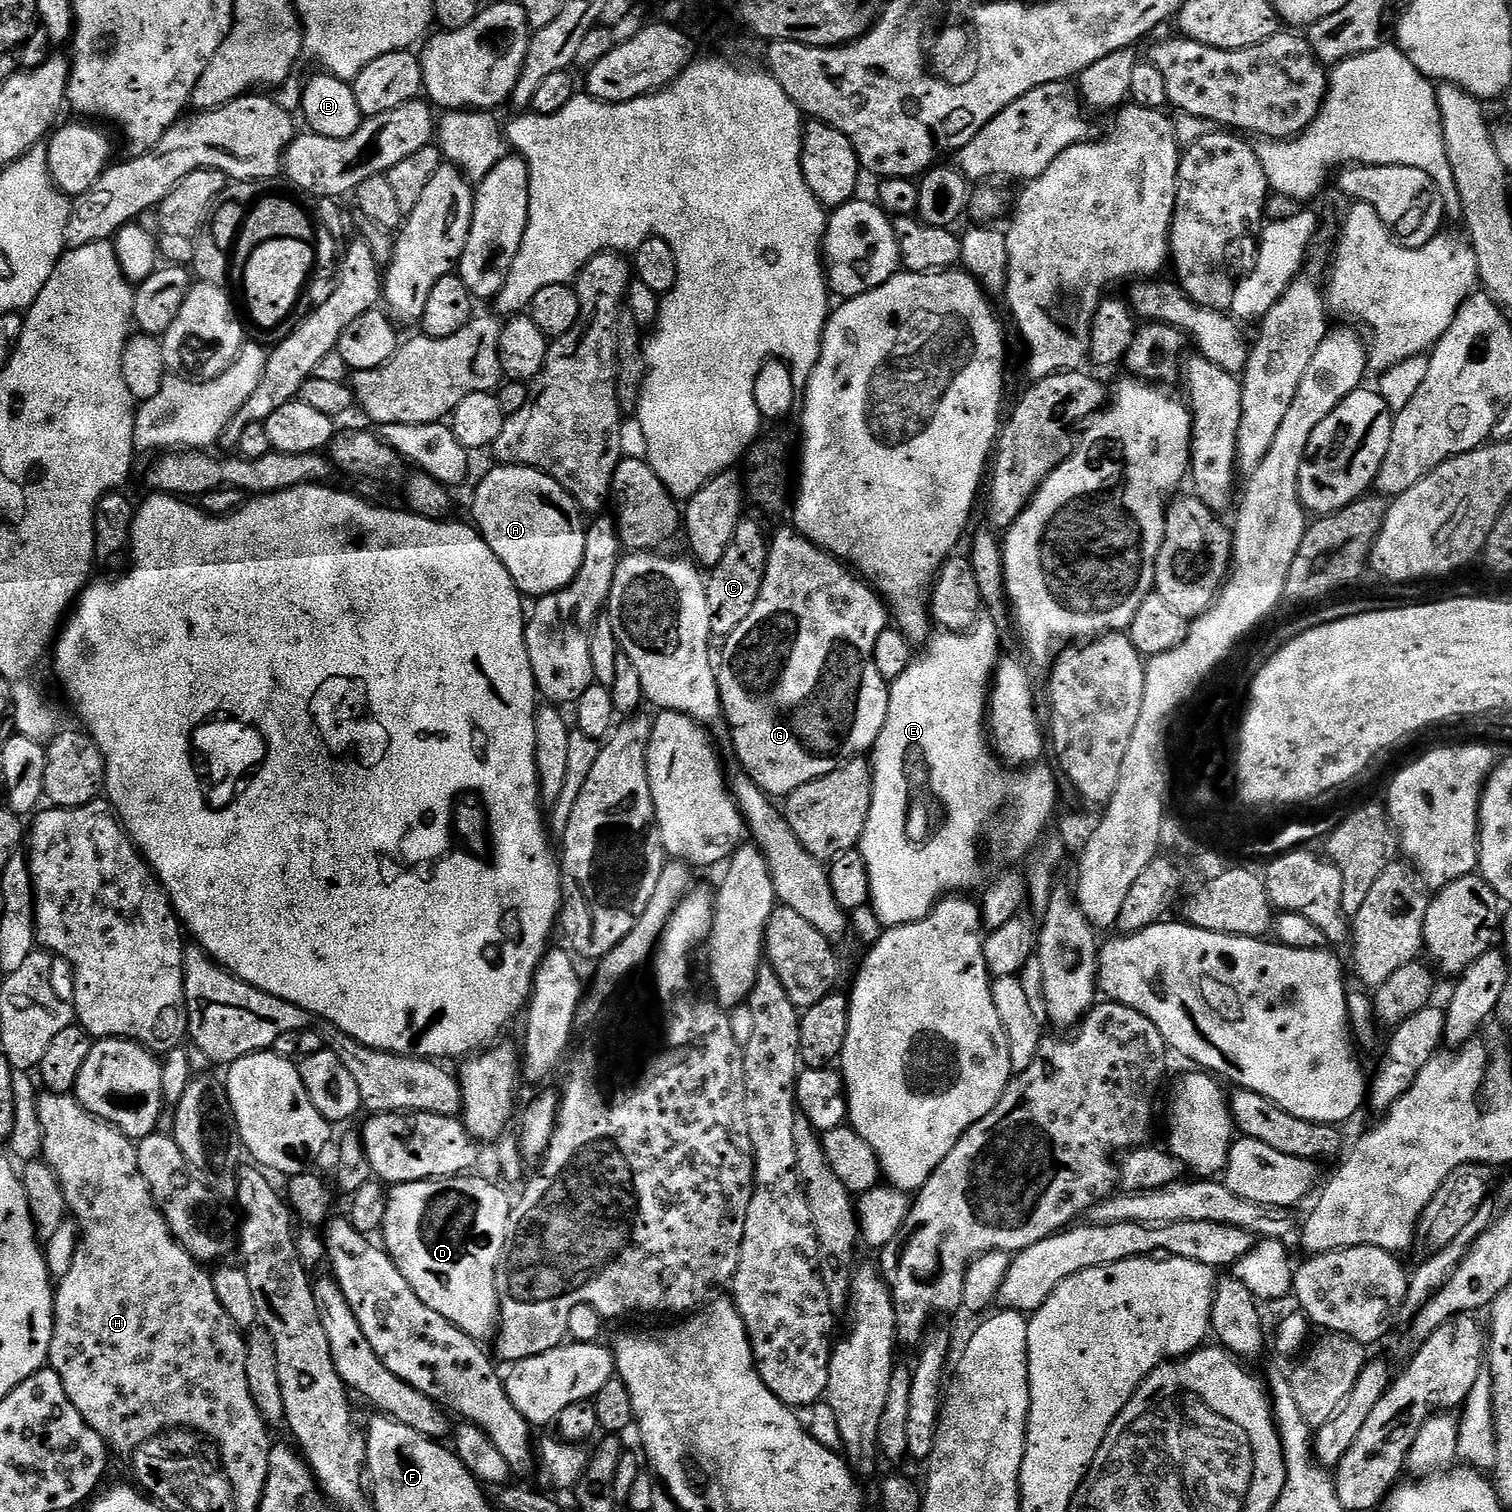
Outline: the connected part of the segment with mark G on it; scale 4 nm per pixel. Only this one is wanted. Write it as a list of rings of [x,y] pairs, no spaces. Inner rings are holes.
[[[791,527],[788,528],[782,529],[776,537],[771,537],[758,602],[754,602],[754,610],[750,610],[750,614],[738,626],[738,630],[723,637],[724,649],[721,652],[719,649],[718,663],[715,665],[722,716],[726,724],[728,720],[729,726],[732,727],[732,744],[736,747],[737,758],[740,759],[739,767],[772,798],[786,798],[791,792],[798,790],[798,786],[830,774],[830,770],[842,766],[847,760],[871,753],[886,722],[890,687],[889,681],[884,680],[882,674],[878,674],[878,666],[874,666],[874,642],[878,642],[878,634],[882,634],[882,630],[890,624],[890,612],[885,601],[863,579],[853,575],[835,556],[825,552],[823,548],[816,547],[811,540],[797,534]]]

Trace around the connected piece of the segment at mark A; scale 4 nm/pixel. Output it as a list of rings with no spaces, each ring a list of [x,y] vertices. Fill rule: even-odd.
[[[496,466],[493,469],[493,472],[485,474],[484,481],[477,486],[476,493],[472,496],[472,520],[476,523],[473,524],[475,531],[480,533],[486,546],[494,550],[498,562],[506,566],[516,589],[525,597],[539,598],[562,590],[576,577],[577,570],[582,566],[584,553],[585,529],[579,528],[572,517],[572,497],[565,492],[563,486],[554,482],[554,478],[533,468]]]

